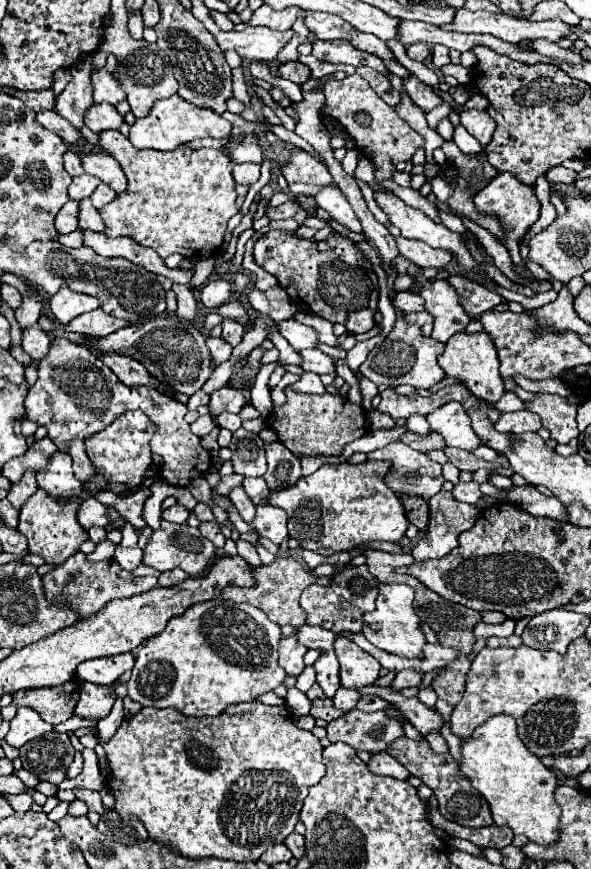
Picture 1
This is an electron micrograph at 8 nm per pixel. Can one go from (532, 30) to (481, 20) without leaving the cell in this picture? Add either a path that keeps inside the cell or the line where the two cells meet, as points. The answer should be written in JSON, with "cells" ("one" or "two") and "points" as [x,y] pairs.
{"cells":"one","points":[[500,25]]}

